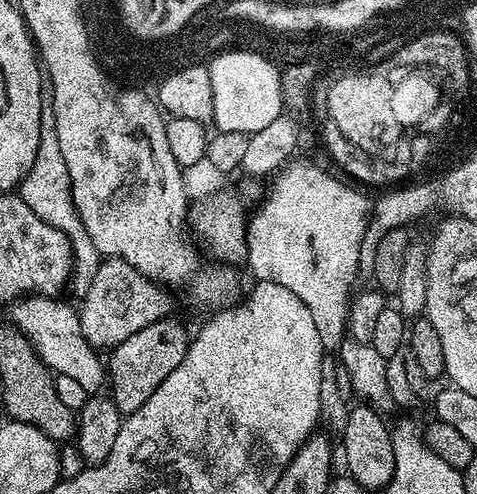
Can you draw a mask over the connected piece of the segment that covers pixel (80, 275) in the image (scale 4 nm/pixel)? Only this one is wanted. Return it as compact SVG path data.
M42 112L39 149L35 155L35 163L31 163L29 173L21 180L19 196L23 199L23 203L27 203L27 207L31 207L31 211L35 211L35 215L39 215L39 219L43 219L43 223L51 223L51 227L67 235L73 252L73 272L69 275L67 289L68 292L74 293L74 298L84 297L87 287L91 287L91 279L95 279L95 271L101 266L103 258L98 253L95 243L91 243L91 235L87 235L73 206L67 163L63 163L63 151L59 151L59 135L55 135L52 112Z

